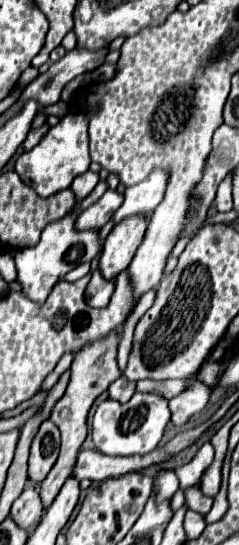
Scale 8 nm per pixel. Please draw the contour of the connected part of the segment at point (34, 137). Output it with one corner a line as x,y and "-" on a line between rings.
44,124
40,130
30,132
30,134
28,134
28,138
22,142
22,148
24,148
24,150
30,150
32,146
36,146
36,144
40,142
40,138
46,134
46,130
48,130
48,124

